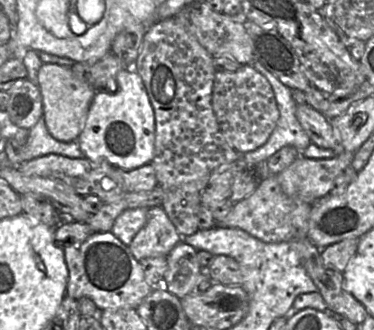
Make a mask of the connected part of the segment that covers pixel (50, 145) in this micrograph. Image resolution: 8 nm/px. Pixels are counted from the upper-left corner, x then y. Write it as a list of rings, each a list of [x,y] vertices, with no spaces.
[[[43,113],[36,125],[29,130],[28,139],[22,146],[22,161],[33,160],[49,154],[77,159],[84,156],[77,141],[61,142],[49,133]]]

